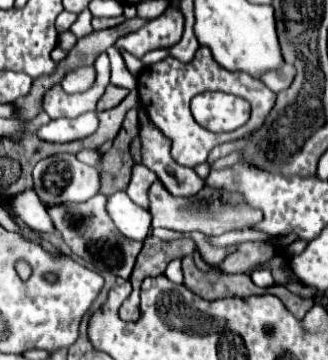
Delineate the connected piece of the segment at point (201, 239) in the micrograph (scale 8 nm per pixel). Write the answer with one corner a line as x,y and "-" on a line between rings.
190,233
190,237
196,241
196,245
200,247
200,255
208,261
208,263
218,263
218,261
222,261
222,257
224,255
228,255
228,253
232,253
232,249
234,247
228,247
228,249
216,249
216,247
212,247
208,241
206,241
206,237
202,235
202,233

